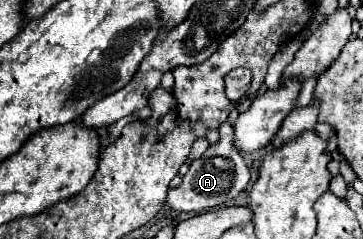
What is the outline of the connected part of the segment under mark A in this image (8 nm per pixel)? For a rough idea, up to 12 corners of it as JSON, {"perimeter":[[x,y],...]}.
{"perimeter":[[233,127],[189,165],[165,205],[199,213],[235,199],[249,169]]}

